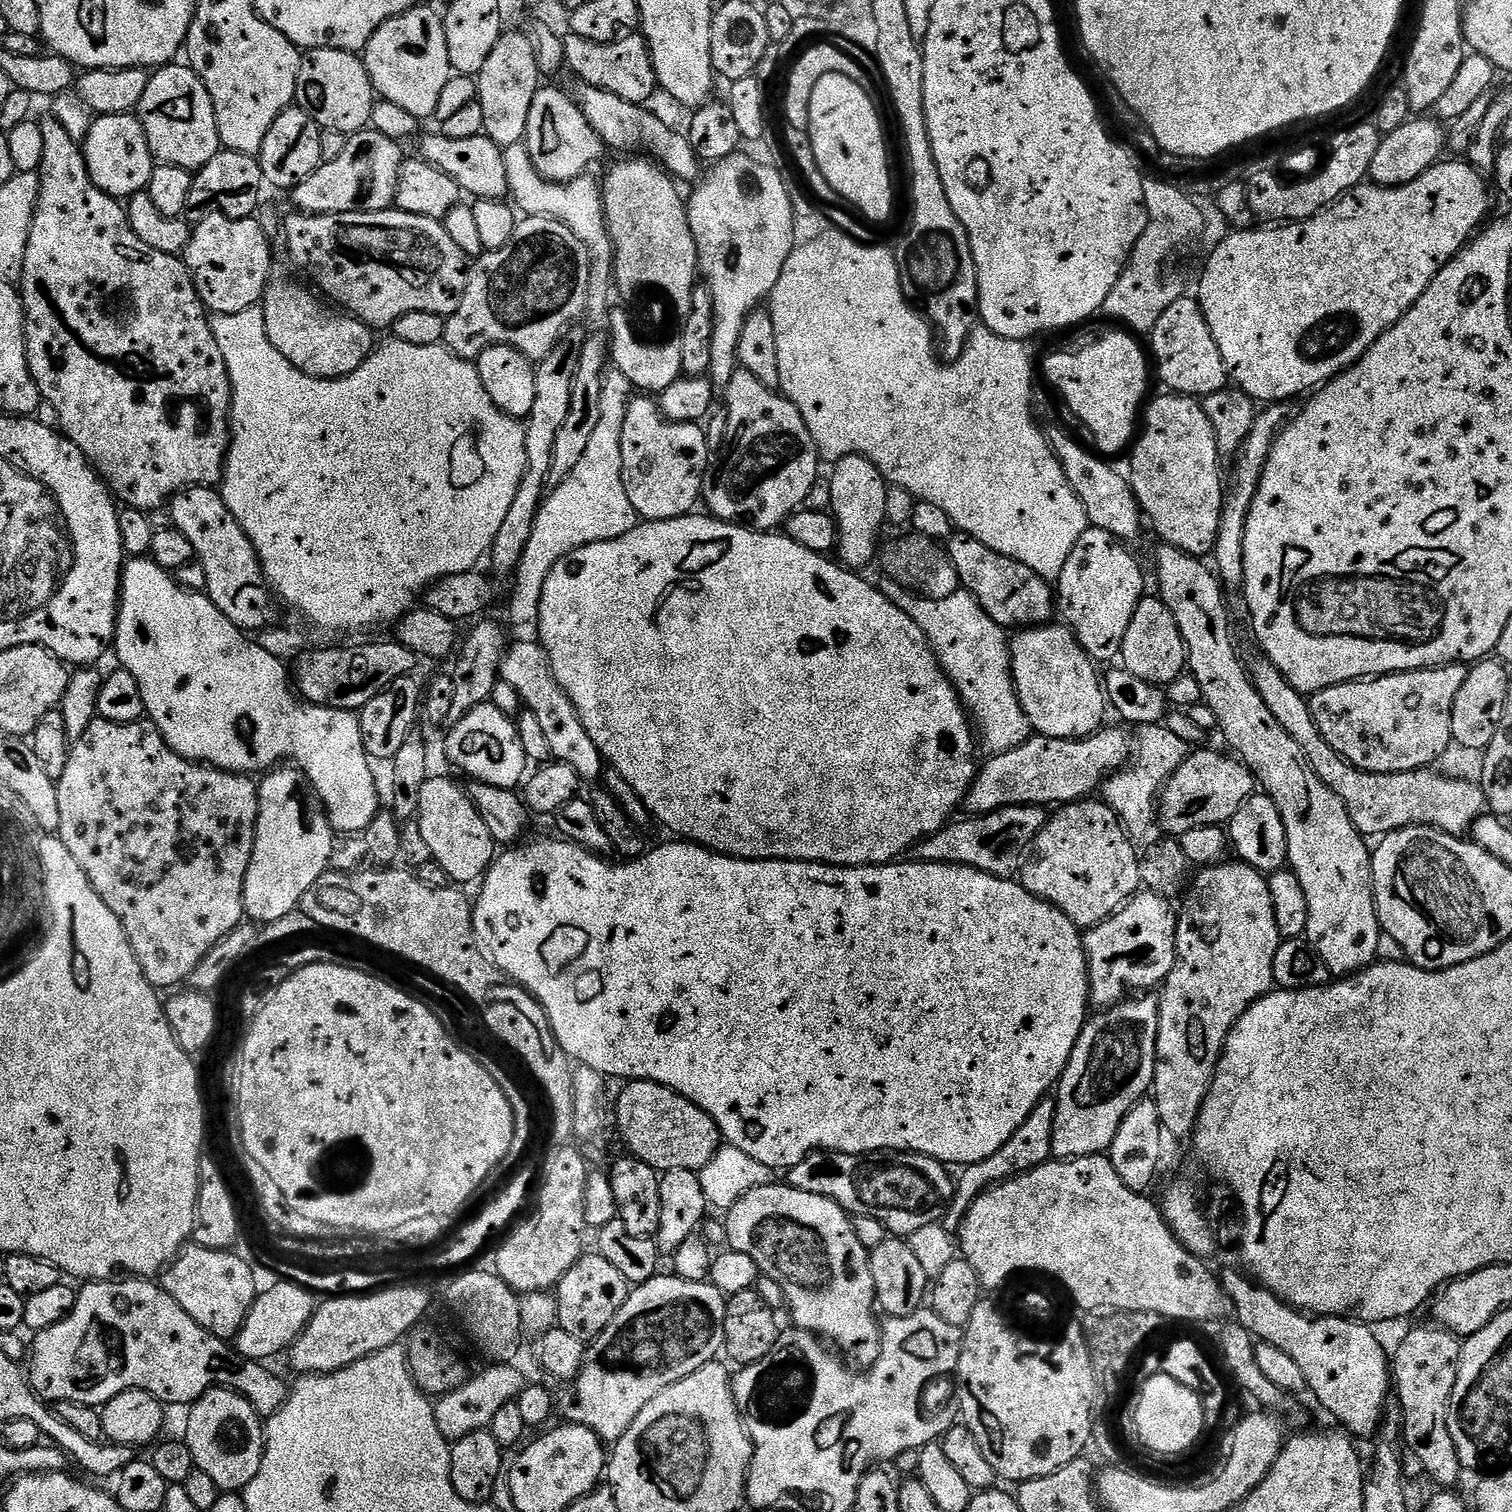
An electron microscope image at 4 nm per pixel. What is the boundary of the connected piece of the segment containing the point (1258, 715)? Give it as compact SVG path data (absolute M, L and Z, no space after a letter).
M1161 543L1159 547L1160 549L1156 552L1156 580L1160 583L1158 595L1164 601L1164 605L1174 614L1174 622L1178 622L1178 630L1184 639L1187 671L1194 678L1198 678L1198 686L1202 686L1202 694L1204 695L1203 703L1208 704L1210 710L1214 710L1214 718L1216 719L1219 735L1224 735L1225 742L1233 748L1229 749L1252 771L1259 787L1272 799L1274 806L1278 806L1278 814L1282 814L1282 826L1286 826L1286 842L1288 843L1287 867L1296 875L1298 882L1302 882L1302 890L1306 890L1306 906L1310 906L1306 939L1310 943L1312 951L1325 964L1333 977L1347 978L1368 967L1369 964L1377 959L1378 938L1382 933L1380 923L1376 917L1376 903L1372 893L1372 852L1370 851L1369 841L1361 836L1360 831L1350 822L1350 814L1346 814L1346 806L1342 806L1342 798L1338 798L1338 794L1334 794L1334 790L1330 790L1330 786L1326 786L1326 782L1322 782L1322 778L1318 778L1318 774L1314 774L1314 770L1306 762L1306 758L1302 754L1302 746L1298 746L1298 742L1294 742L1294 738L1290 738L1290 734L1286 734L1286 730L1282 730L1282 726L1278 726L1278 718L1274 718L1274 714L1270 714L1270 709L1267 708L1266 702L1262 702L1258 690L1252 685L1252 677L1246 671L1246 664L1244 668L1239 654L1236 653L1235 646L1232 645L1232 632L1228 629L1228 608L1224 605L1224 595L1226 595L1226 592L1215 571L1209 565L1207 568L1204 565L1205 561L1203 559L1186 554L1174 546Z

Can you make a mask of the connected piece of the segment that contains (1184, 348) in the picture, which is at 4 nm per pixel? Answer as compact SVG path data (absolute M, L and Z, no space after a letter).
M1181 294L1177 300L1170 302L1170 306L1166 306L1162 318L1158 318L1158 326L1154 326L1154 330L1150 333L1150 340L1152 340L1150 356L1154 361L1155 375L1156 372L1160 375L1160 380L1168 387L1165 389L1169 393L1203 398L1229 387L1228 371L1222 362L1222 354L1218 350L1218 342L1214 342L1214 334L1210 334L1210 326L1206 322L1199 299L1192 297L1191 300L1188 294Z

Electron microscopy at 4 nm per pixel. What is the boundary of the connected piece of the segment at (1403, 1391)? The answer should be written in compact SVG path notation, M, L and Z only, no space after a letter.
M1431 1326L1432 1328L1416 1328L1400 1345L1396 1348L1396 1356L1391 1357L1390 1360L1390 1371L1394 1381L1394 1396L1400 1399L1400 1412L1404 1415L1404 1432L1402 1428L1402 1440L1404 1440L1408 1445L1406 1445L1407 1451L1412 1452L1415 1457L1422 1462L1424 1467L1424 1476L1427 1479L1432 1479L1434 1483L1440 1484L1441 1489L1452 1490L1457 1486L1456 1483L1460 1480L1460 1475L1462 1475L1462 1469L1460 1467L1460 1459L1458 1458L1458 1452L1454 1450L1454 1438L1450 1438L1450 1426L1448 1425L1448 1411L1450 1410L1450 1398L1454 1394L1454 1382L1458 1378L1458 1358L1460 1357L1460 1345L1461 1341L1458 1339L1456 1333L1448 1331L1446 1328L1441 1328L1439 1326Z

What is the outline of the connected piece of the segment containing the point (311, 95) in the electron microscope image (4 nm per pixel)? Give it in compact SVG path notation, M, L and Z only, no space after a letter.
M307 49L300 57L295 103L321 129L329 128L345 134L365 131L370 125L374 89L363 59L354 52Z

